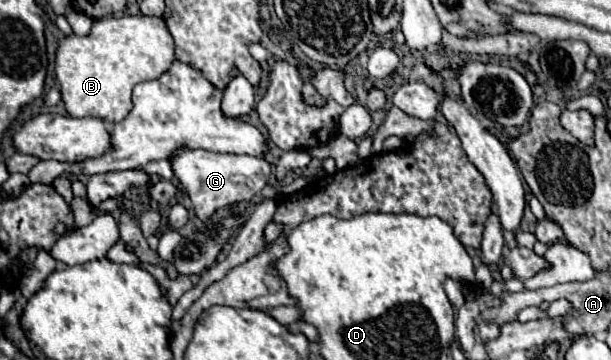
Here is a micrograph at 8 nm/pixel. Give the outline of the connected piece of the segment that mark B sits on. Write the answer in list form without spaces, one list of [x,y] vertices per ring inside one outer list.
[[[109,16],[95,20],[89,36],[73,34],[59,42],[55,76],[71,116],[97,116],[107,122],[121,122],[133,108],[133,86],[159,78],[171,68],[173,60],[173,36],[162,17]]]

